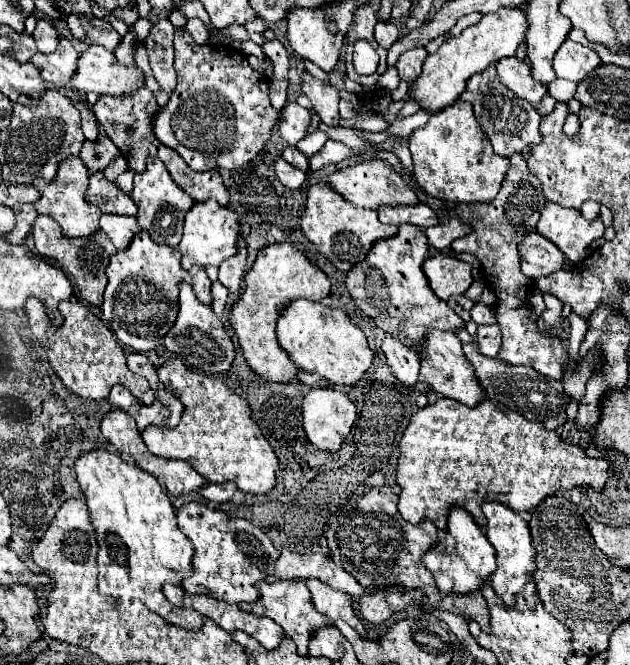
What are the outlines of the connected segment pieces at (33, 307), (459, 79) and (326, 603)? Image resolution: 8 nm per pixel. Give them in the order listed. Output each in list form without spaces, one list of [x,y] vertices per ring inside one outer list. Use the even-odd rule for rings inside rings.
[[[30,298],[24,304],[30,328],[32,328],[34,336],[38,338],[40,346],[46,350],[48,362],[50,362],[52,370],[58,374],[58,378],[62,380],[62,384],[70,392],[74,392],[82,398],[92,398],[92,400],[108,398],[110,388],[114,384],[122,384],[124,388],[128,388],[132,392],[132,396],[138,402],[152,404],[154,392],[152,392],[150,384],[146,384],[146,380],[142,380],[140,376],[134,376],[128,370],[124,350],[120,348],[120,344],[118,344],[116,336],[110,332],[110,328],[100,318],[96,318],[88,306],[84,306],[78,300],[62,301],[58,308],[64,319],[62,328],[54,328],[50,324],[44,306],[38,300]]]
[[[500,8],[498,12],[482,16],[474,26],[468,26],[460,38],[448,38],[436,54],[428,54],[424,60],[422,74],[416,78],[414,88],[410,88],[410,98],[420,104],[422,110],[436,114],[458,100],[460,92],[466,88],[466,80],[490,64],[498,62],[502,56],[514,56],[526,34],[526,12],[520,8]]]
[[[308,580],[308,590],[312,594],[312,604],[314,608],[328,616],[330,620],[346,620],[358,634],[368,636],[368,630],[364,626],[364,622],[356,616],[354,608],[352,608],[352,598],[350,596],[342,596],[342,592],[334,592],[328,584],[322,584],[320,580]]]

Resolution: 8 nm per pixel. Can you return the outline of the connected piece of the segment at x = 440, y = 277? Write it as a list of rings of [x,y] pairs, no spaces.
[[[442,252],[426,258],[422,270],[434,294],[444,302],[454,294],[464,294],[472,284],[470,264]]]

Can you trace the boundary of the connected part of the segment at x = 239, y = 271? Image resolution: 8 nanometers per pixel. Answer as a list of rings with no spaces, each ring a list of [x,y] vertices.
[[[242,238],[242,248],[238,248],[238,256],[232,256],[230,260],[220,264],[218,282],[226,286],[230,292],[238,292],[242,286],[244,268],[246,268],[246,240]]]

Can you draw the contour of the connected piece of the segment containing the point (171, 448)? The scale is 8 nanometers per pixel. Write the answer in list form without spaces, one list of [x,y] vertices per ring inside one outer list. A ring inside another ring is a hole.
[[[170,360],[164,366],[158,368],[160,382],[174,394],[178,400],[184,404],[184,414],[178,424],[178,428],[168,430],[168,428],[146,428],[142,432],[142,440],[148,448],[150,454],[160,456],[160,458],[178,458],[186,460],[192,464],[192,468],[204,476],[212,484],[222,484],[222,482],[234,482],[238,490],[244,494],[266,494],[270,492],[270,486],[276,484],[276,470],[278,470],[278,458],[272,450],[272,446],[266,442],[262,436],[260,428],[256,422],[250,418],[250,408],[244,398],[238,394],[230,392],[220,378],[206,376],[202,372],[194,372],[186,368],[180,360]]]

